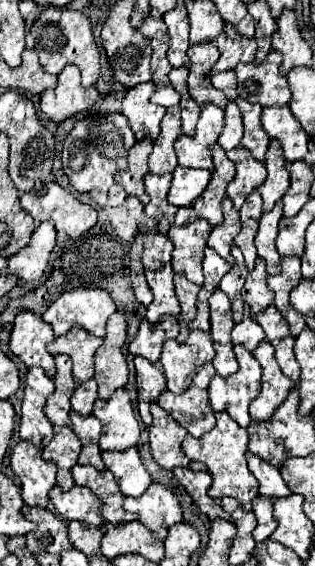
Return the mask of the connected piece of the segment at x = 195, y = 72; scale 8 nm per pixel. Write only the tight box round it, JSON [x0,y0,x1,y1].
[188,43,228,109]

